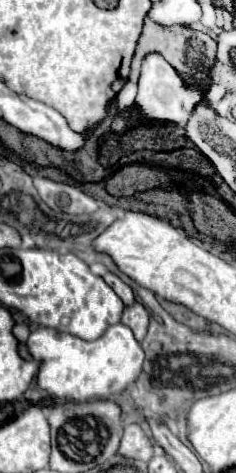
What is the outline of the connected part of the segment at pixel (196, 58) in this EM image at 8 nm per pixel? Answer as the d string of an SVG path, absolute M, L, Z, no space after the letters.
M145 18L143 24L143 32L139 36L137 48L135 48L135 56L131 62L131 71L129 80L137 83L143 56L149 52L159 52L165 56L165 60L177 70L177 74L183 78L185 84L191 86L199 86L199 88L207 88L209 86L209 72L217 62L217 42L207 36L205 32L199 30L191 30L191 28L181 28L181 26L161 26L157 22L153 22L151 18Z

